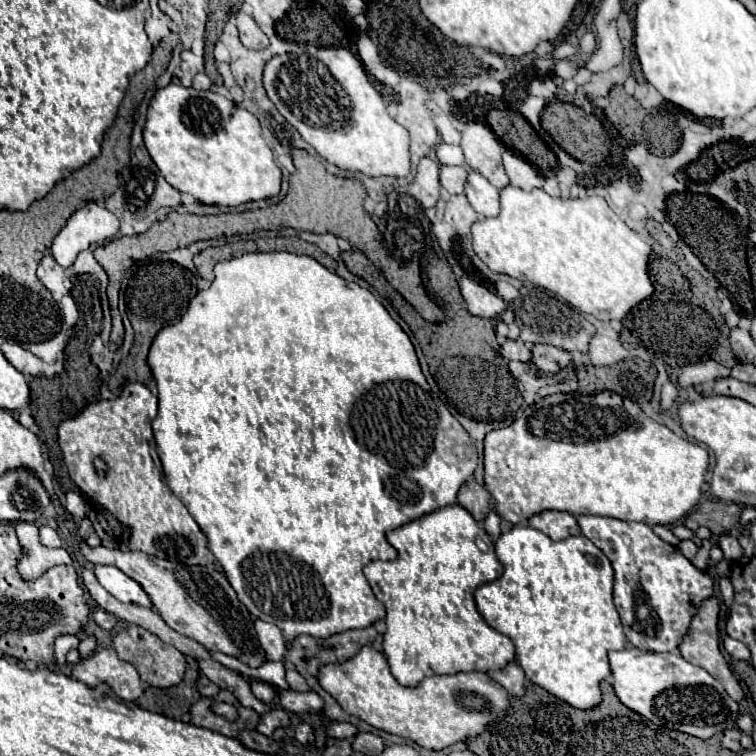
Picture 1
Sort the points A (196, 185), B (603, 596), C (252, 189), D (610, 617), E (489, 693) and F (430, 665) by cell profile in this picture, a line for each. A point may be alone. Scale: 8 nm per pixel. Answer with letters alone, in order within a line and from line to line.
A C
B D
E
F

